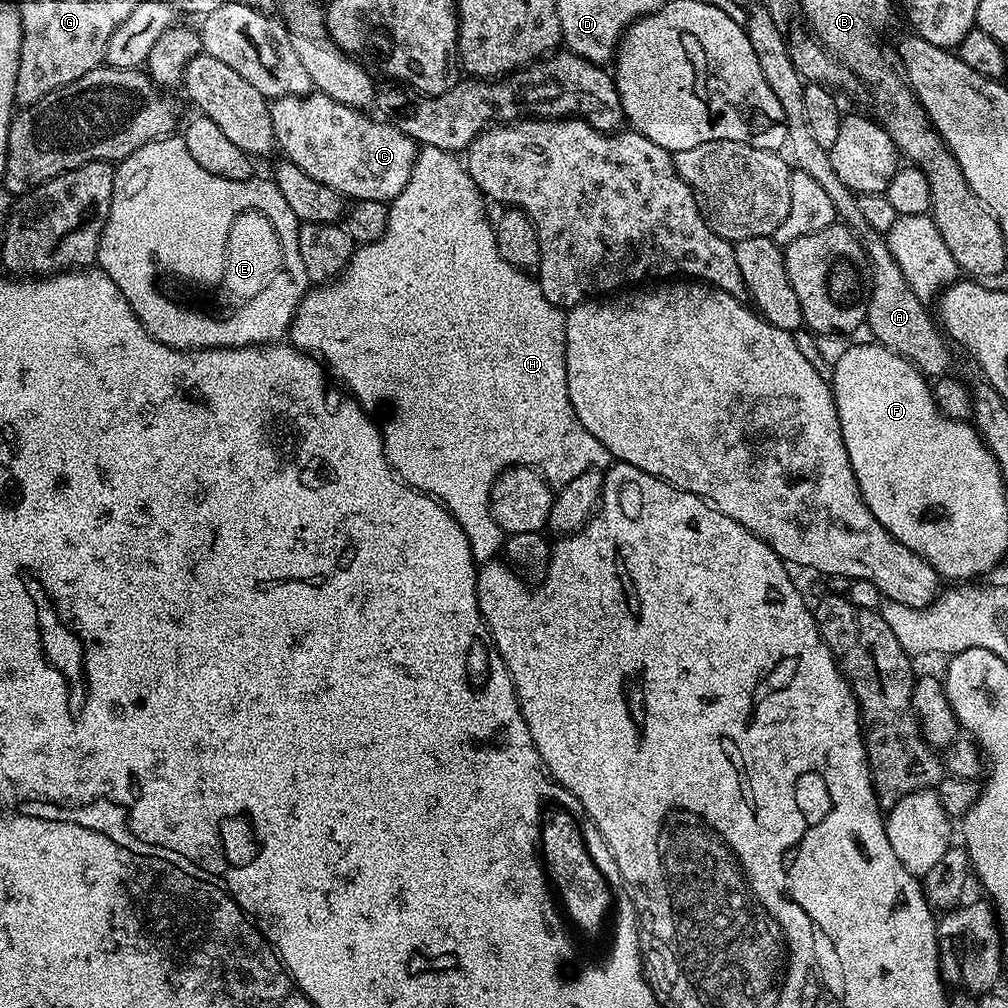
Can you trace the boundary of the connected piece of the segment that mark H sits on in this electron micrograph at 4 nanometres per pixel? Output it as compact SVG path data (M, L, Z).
M421 147L416 154L414 170L410 170L410 180L406 186L402 186L402 194L398 194L388 204L388 225L382 238L359 245L344 271L335 280L323 286L309 287L294 314L290 329L292 347L309 354L318 354L325 369L348 387L345 388L347 395L357 400L369 416L382 422L384 457L393 473L407 487L434 497L455 518L466 534L468 550L477 565L495 561L496 551L500 552L502 548L502 531L491 516L491 488L501 471L516 465L528 465L539 470L550 485L563 486L593 466L608 466L614 460L606 446L602 446L602 442L598 442L598 438L594 438L594 434L590 434L590 430L578 422L578 414L574 414L574 406L570 402L566 374L565 313L555 308L546 294L542 294L539 279L521 268L510 266L510 262L498 254L496 230L490 216L488 220L484 213L484 204L485 197L470 178L459 155L437 148Z

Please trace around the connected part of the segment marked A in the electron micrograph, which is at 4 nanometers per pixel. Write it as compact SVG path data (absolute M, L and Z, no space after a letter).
M757 4L752 8L749 7L743 26L750 38L750 46L754 46L754 54L758 54L758 66L762 66L762 78L766 78L766 86L770 86L770 90L774 90L774 98L778 98L778 102L782 106L782 114L786 114L786 126L788 127L786 152L791 163L799 171L810 174L810 178L815 178L825 188L830 202L834 202L837 217L859 236L864 253L868 255L870 287L867 289L866 328L876 335L873 336L875 343L884 345L892 352L897 352L899 356L905 356L917 370L924 373L925 377L947 377L949 375L948 367L952 364L952 352L947 348L949 345L939 332L935 321L932 322L924 310L925 301L919 300L915 296L914 290L903 277L898 262L888 249L885 237L881 233L875 232L866 222L866 218L862 218L862 210L858 210L857 195L844 185L842 178L838 178L838 174L834 174L834 165L830 163L828 149L818 146L817 140L810 134L810 126L806 122L806 109L804 109L806 81L803 76L798 74L798 70L790 58L785 33L783 31L780 33L781 25L763 5Z

